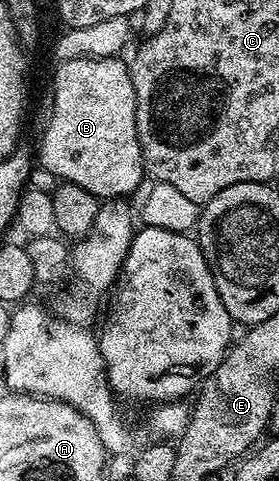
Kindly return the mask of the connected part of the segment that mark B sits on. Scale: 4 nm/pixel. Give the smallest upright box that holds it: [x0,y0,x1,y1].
[38,56,146,199]

